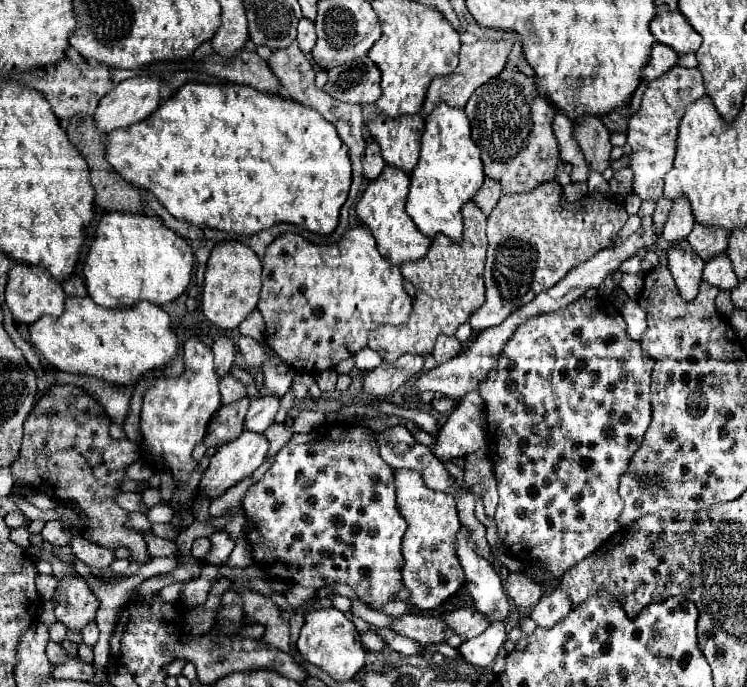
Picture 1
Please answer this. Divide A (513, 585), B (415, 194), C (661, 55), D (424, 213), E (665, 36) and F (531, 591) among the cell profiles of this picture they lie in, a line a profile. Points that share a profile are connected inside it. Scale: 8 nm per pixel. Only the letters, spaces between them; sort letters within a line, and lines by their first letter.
A F
B D
C
E

